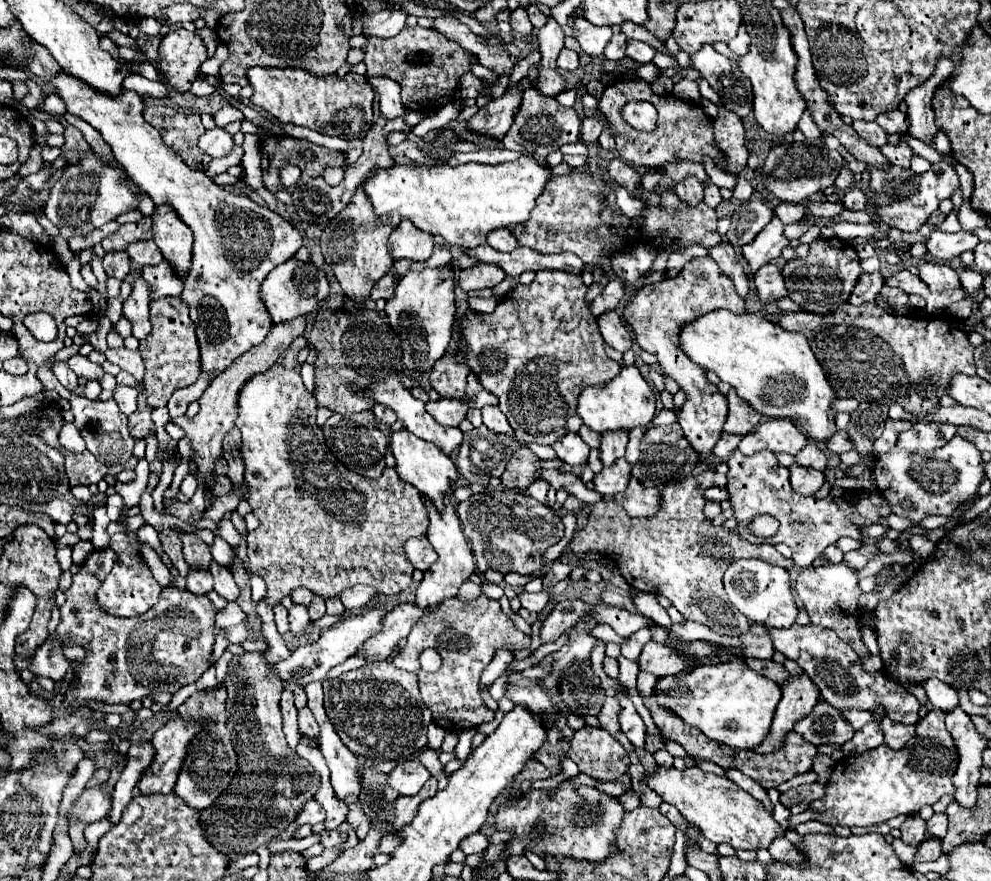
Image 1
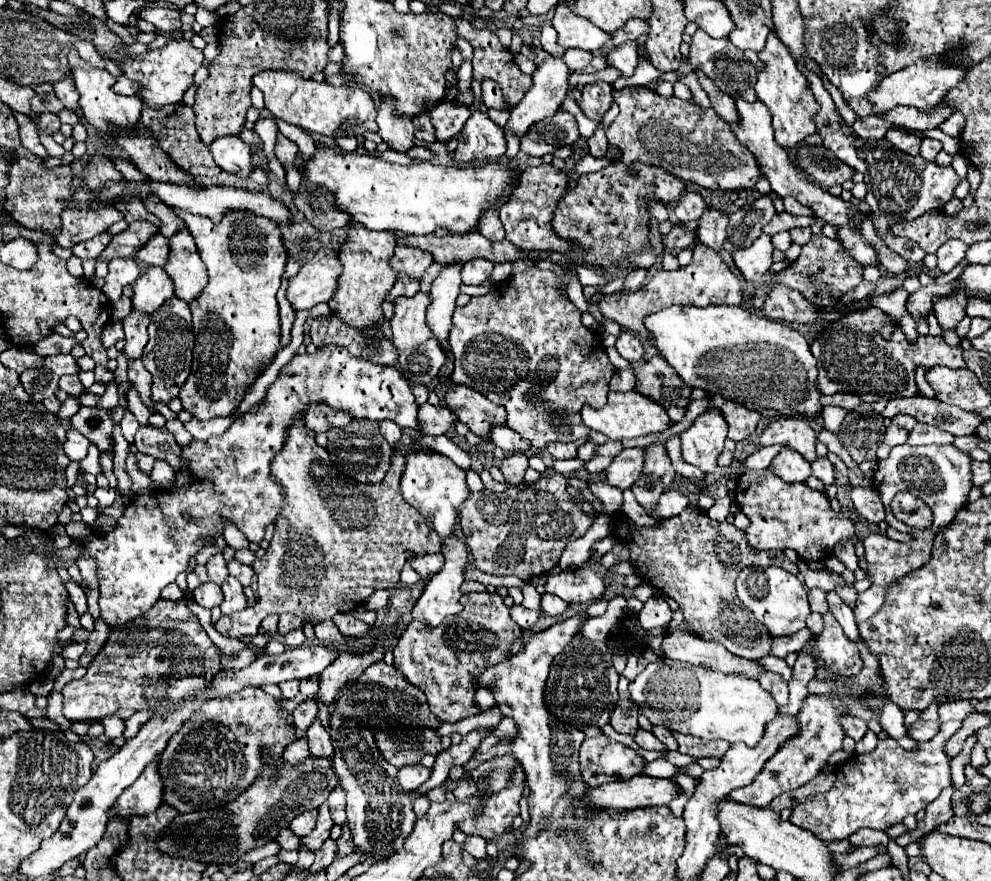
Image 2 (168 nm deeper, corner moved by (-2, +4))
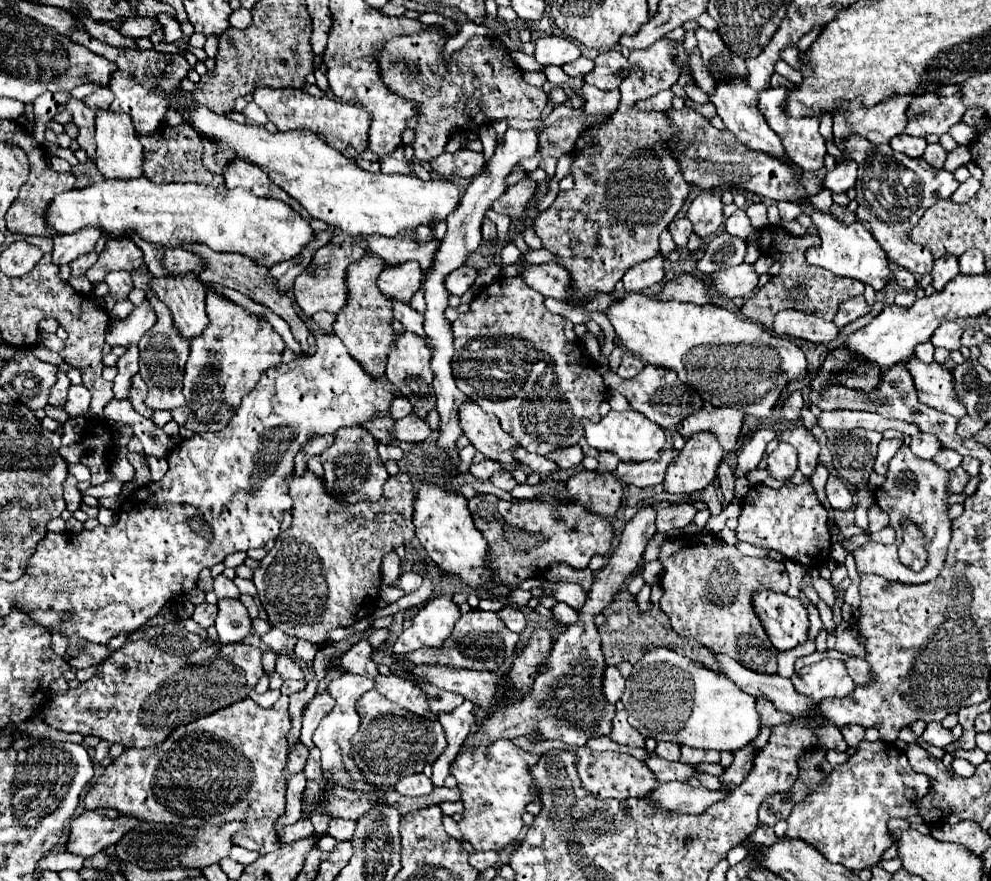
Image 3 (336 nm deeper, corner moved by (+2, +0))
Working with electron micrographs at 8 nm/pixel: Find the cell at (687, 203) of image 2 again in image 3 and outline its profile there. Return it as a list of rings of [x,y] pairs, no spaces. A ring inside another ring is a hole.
[[[679,217],[679,219],[671,221],[669,231],[671,231],[671,235],[673,235],[675,243],[677,243],[679,247],[685,247],[685,245],[687,245],[689,235],[693,233],[693,229],[691,229],[691,221],[687,221],[685,217]]]

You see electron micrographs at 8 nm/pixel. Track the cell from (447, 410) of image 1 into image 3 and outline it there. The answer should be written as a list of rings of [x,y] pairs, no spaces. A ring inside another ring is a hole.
[[[407,415],[403,419],[395,421],[395,437],[401,441],[411,441],[411,443],[421,443],[431,439],[433,431],[427,425],[425,419],[421,419],[419,415]]]

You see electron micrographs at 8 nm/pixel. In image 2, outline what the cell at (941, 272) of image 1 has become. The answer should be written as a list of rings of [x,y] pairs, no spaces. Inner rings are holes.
[[[953,293],[951,297],[945,297],[943,301],[935,301],[935,317],[943,331],[955,329],[959,321],[965,317],[967,297],[963,293]]]

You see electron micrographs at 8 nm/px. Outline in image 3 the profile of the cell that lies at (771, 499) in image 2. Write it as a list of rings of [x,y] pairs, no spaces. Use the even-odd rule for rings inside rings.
[[[803,483],[799,487],[795,485],[783,485],[781,489],[771,489],[767,485],[753,485],[741,505],[741,515],[739,515],[739,527],[737,527],[737,539],[739,541],[747,541],[755,547],[763,547],[763,549],[775,549],[779,551],[783,557],[797,561],[805,567],[811,569],[819,569],[827,563],[829,553],[831,553],[831,533],[829,533],[829,525],[827,525],[827,511],[825,507],[819,503],[811,483]]]

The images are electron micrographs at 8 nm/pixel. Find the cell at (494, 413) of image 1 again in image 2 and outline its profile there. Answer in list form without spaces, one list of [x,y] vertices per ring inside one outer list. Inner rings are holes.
[[[495,425],[495,429],[491,429],[491,441],[509,453],[529,453],[531,449],[531,443],[519,437],[519,433],[511,431],[507,425]]]

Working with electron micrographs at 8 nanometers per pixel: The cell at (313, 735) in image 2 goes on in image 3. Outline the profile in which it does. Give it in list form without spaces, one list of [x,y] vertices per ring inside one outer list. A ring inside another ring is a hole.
[[[313,747],[311,749],[311,753],[309,753],[309,759],[307,759],[307,765],[305,765],[305,775],[307,775],[307,779],[321,779],[323,777],[323,773],[321,773],[321,753],[319,753],[319,749],[317,747]]]

